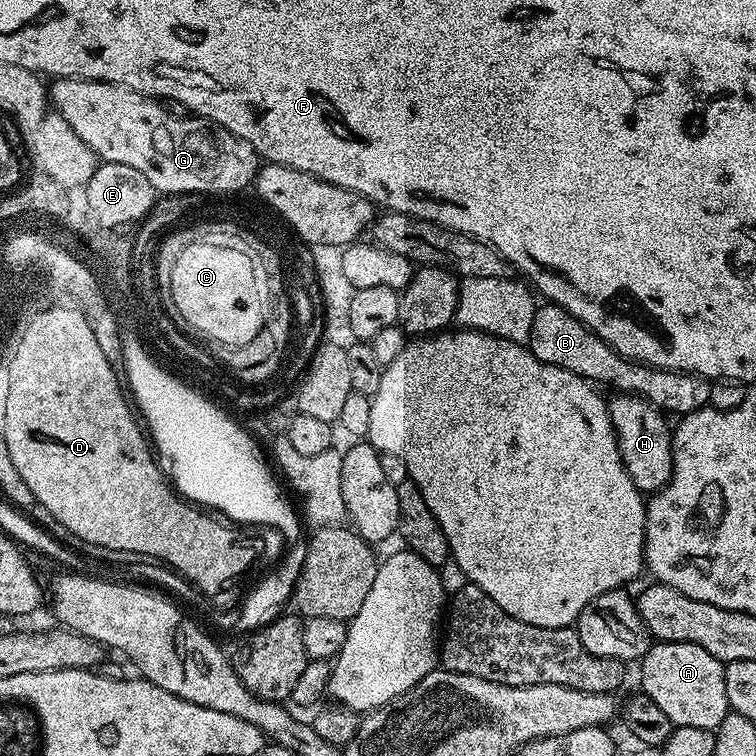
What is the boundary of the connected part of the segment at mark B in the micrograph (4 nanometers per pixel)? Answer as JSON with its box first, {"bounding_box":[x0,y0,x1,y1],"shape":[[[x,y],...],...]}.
{"bounding_box":[527,302,710,417],"shape":[[[551,302],[541,303],[537,307],[527,347],[531,348],[537,358],[550,366],[562,366],[562,370],[570,370],[597,385],[609,384],[610,387],[616,388],[612,390],[617,393],[640,396],[665,414],[676,412],[677,417],[682,417],[699,408],[709,407],[710,383],[704,377],[669,372],[663,368],[649,368],[646,364],[627,360],[609,344],[602,342],[602,338],[593,334],[585,324],[578,322],[578,318],[574,318],[565,308],[559,308]]]}

